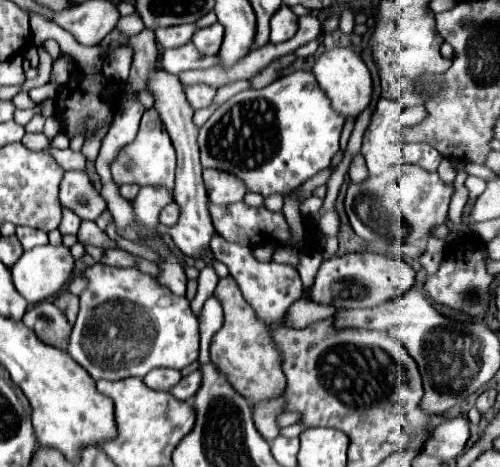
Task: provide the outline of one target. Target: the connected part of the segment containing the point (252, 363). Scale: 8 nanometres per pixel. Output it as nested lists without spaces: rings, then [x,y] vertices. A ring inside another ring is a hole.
[[[220,279],[214,297],[224,309],[224,325],[212,335],[210,341],[210,359],[218,365],[230,385],[250,403],[264,401],[264,397],[276,397],[280,389],[286,389],[286,377],[282,373],[280,355],[270,341],[268,329],[258,321],[250,305],[246,305],[234,279]],[[260,335],[260,341],[258,341]]]

